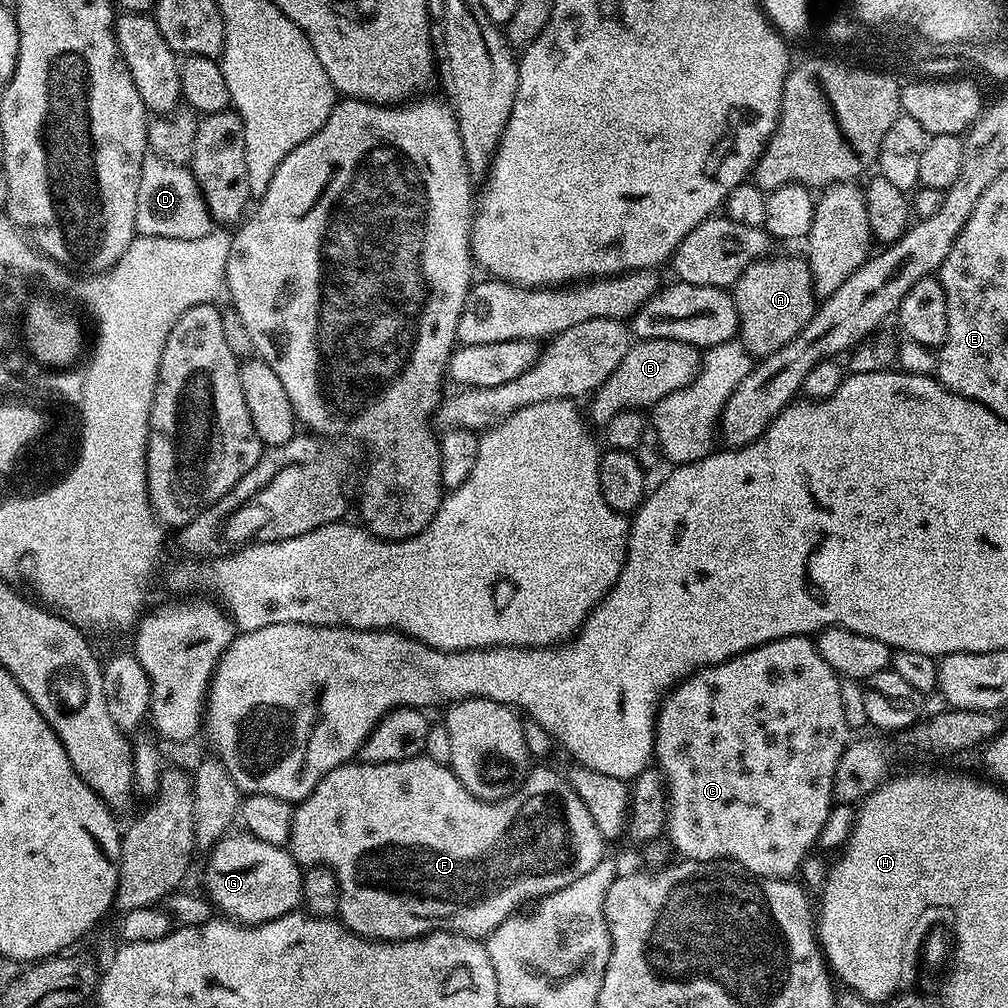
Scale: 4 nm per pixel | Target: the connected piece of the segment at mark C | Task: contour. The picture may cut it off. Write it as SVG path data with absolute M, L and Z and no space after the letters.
M784 636L780 640L772 640L757 648L743 652L741 656L732 656L720 664L712 664L701 668L681 680L671 692L656 714L656 746L654 760L664 774L664 783L668 785L668 823L666 836L686 860L703 860L705 862L728 862L733 860L741 864L745 873L753 876L765 876L771 880L787 880L795 877L808 847L819 838L828 824L828 815L834 805L834 770L838 770L838 762L842 758L844 748L850 743L850 729L846 722L846 714L842 714L841 677L822 658L816 648L815 639L808 636Z

